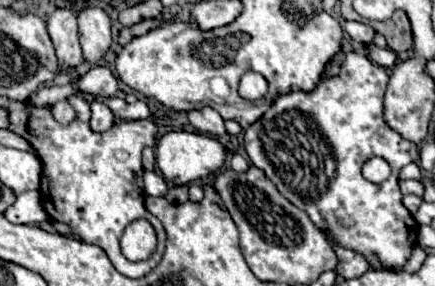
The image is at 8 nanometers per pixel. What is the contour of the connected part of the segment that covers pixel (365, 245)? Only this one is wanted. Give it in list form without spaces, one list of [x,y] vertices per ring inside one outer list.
[[[349,52],[339,76],[325,78],[311,92],[289,92],[279,96],[271,108],[245,130],[245,150],[251,162],[261,168],[277,190],[297,208],[305,210],[311,222],[333,238],[335,244],[359,252],[371,270],[401,270],[417,242],[419,224],[401,202],[399,170],[395,170],[383,184],[373,184],[363,178],[361,168],[373,156],[389,162],[391,168],[403,168],[419,158],[417,144],[405,140],[391,130],[383,120],[383,92],[387,86],[387,72],[383,66],[373,64],[367,56]]]

